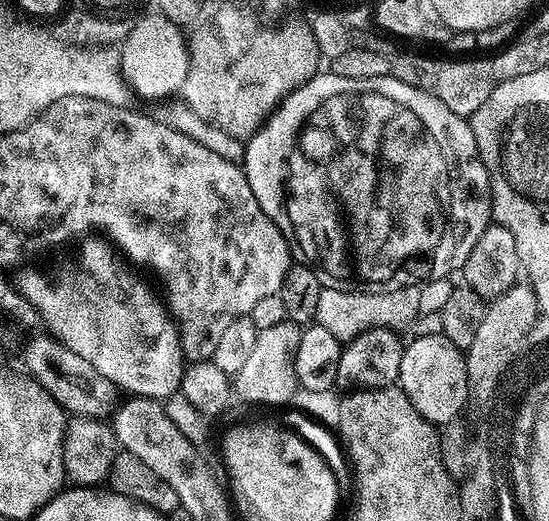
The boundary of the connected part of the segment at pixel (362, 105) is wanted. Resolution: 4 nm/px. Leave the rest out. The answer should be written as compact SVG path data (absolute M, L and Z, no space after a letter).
M331 71L318 72L317 76L282 98L264 124L244 142L243 168L259 207L285 236L292 260L315 271L315 279L319 279L322 289L382 293L408 285L421 285L437 277L448 278L456 269L457 272L464 270L471 247L475 247L493 215L487 167L481 162L472 124L455 115L451 107L438 99L436 92L416 89L391 75L375 79L343 79L343 75Z

